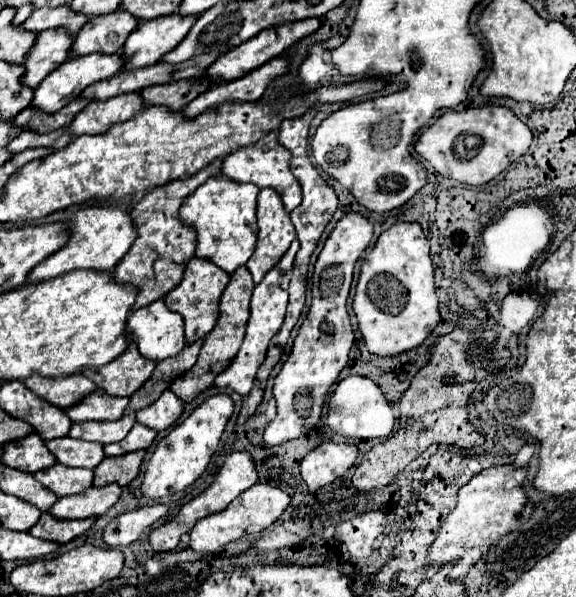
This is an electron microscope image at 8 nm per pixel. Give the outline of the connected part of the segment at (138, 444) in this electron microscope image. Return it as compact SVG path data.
M135 424L131 428L131 432L125 436L125 440L121 440L117 444L105 444L103 452L105 452L105 456L121 456L121 454L137 452L137 450L147 450L153 444L155 436L157 436L155 430Z

